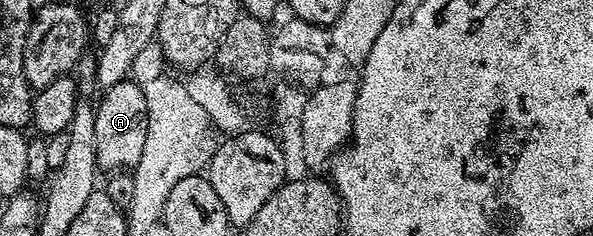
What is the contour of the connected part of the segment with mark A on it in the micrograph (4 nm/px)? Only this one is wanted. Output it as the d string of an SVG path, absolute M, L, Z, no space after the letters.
M126 79L102 90L103 98L95 105L93 132L97 163L103 171L131 171L141 159L147 134L145 91L137 80Z

